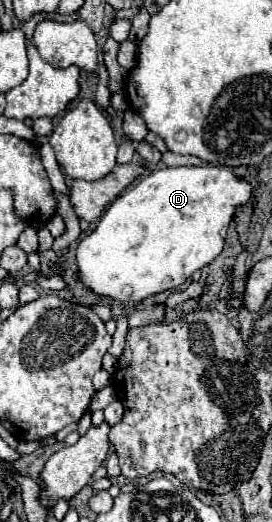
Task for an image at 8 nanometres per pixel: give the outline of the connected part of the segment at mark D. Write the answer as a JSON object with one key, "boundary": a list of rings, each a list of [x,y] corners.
{"boundary":[[[203,164],[203,166],[179,166],[179,168],[163,168],[163,170],[155,170],[147,176],[141,178],[139,184],[135,184],[133,188],[125,190],[109,208],[107,212],[103,214],[103,218],[99,220],[97,228],[87,234],[79,246],[77,246],[77,278],[83,286],[87,286],[93,294],[97,296],[107,296],[107,298],[113,298],[113,300],[119,300],[119,302],[141,302],[145,300],[147,296],[153,296],[153,294],[159,294],[159,292],[167,292],[167,290],[175,290],[179,288],[185,280],[191,278],[191,274],[195,270],[201,270],[203,266],[207,266],[209,262],[213,262],[219,252],[223,250],[223,240],[225,240],[225,232],[227,232],[227,226],[231,222],[231,218],[235,216],[237,208],[245,202],[249,202],[251,198],[251,186],[237,178],[229,168],[221,168],[221,166],[209,166],[209,164]]]}

